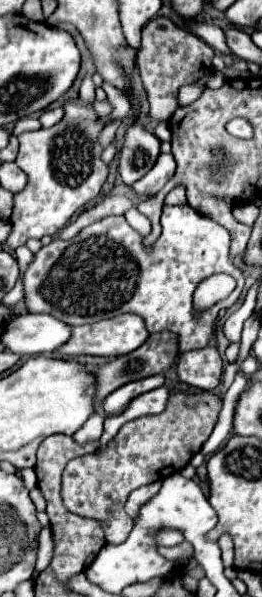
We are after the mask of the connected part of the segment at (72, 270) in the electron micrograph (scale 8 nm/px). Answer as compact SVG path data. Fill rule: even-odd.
M174 205L163 207L160 218L162 232L160 237L146 247L142 241L144 237L136 233L124 217L104 217L88 227L84 227L76 237L62 241L58 237L52 239L50 245L44 245L36 257L34 263L24 273L24 291L26 291L26 307L30 313L50 313L58 317L60 321L66 321L68 325L84 325L94 323L106 317L114 317L120 313L136 313L146 321L146 327L150 333L160 331L172 331L178 333L180 351L192 351L202 349L210 343L212 337L212 325L216 321L216 315L220 309L228 309L242 293L244 289L244 275L240 269L236 269L230 261L230 231L222 225L214 223L212 219L196 213L190 205ZM214 273L226 273L236 279L236 289L218 305L212 305L210 311L198 311L194 313L192 295L200 281Z

